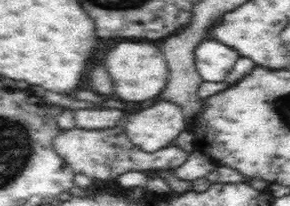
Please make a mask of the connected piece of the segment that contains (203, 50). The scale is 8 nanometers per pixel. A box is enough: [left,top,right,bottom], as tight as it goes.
[196,37,240,86]

